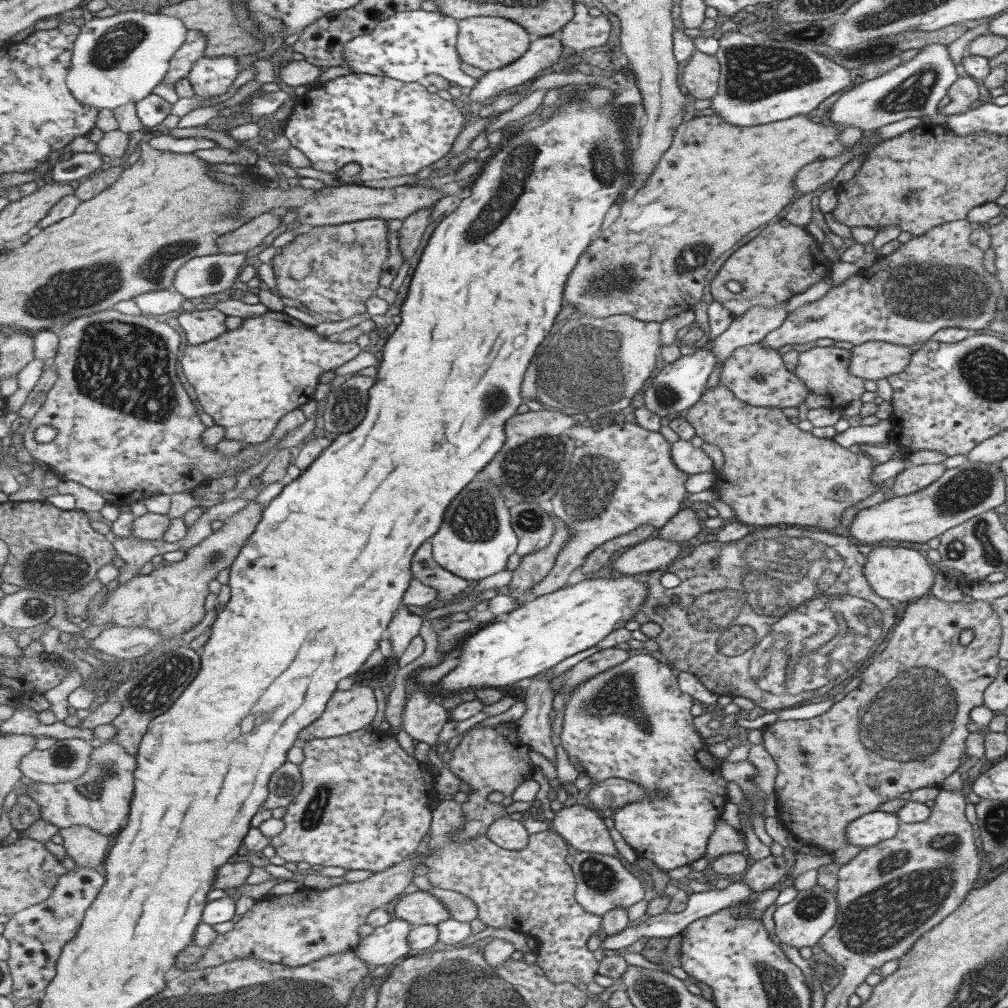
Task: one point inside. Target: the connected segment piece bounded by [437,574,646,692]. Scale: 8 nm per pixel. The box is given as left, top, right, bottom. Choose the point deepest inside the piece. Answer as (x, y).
(543, 630)

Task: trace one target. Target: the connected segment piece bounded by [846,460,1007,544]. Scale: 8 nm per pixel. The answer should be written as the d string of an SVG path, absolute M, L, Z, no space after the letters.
M964 461L961 465L945 469L937 480L913 494L895 496L875 506L858 510L847 526L848 536L865 544L893 540L893 542L919 542L939 536L952 526L965 522L968 518L992 511L1005 502L1004 474L998 464Z

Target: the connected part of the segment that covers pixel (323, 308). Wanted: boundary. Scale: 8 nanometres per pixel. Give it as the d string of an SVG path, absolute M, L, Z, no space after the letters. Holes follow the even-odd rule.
M378 218L305 229L290 243L281 247L281 252L273 260L272 266L278 288L276 294L300 301L307 306L306 310L310 314L324 321L339 322L339 320L347 320L347 318L367 312L367 300L376 296L376 291L381 287L379 278L383 272L383 264L389 258L387 234L389 234L387 221ZM305 264L310 266L309 273L303 278L295 278L291 272L293 266L305 266Z

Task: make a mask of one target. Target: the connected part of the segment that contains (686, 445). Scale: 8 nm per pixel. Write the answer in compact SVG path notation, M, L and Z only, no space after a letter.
M679 439L677 442L673 442L670 457L675 468L685 474L699 474L712 468L711 459L700 448L691 446L689 441Z

